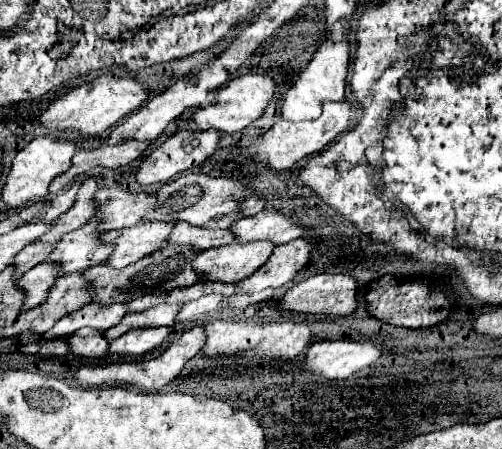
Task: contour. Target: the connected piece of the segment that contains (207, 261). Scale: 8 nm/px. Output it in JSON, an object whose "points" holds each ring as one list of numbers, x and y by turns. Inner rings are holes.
{"points":[[268,241,230,243,200,253,192,261,192,269,204,279,240,283,248,279,256,269,260,269,260,265,264,265,274,247,276,245,268,245]]}

